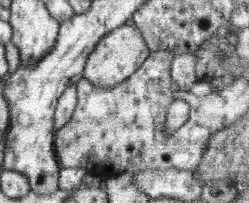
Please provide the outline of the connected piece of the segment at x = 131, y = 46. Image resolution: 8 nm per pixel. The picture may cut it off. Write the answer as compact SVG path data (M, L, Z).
M134 25L118 26L98 41L86 59L86 66L81 77L98 87L115 87L119 82L134 74L150 53L151 50L146 45L142 33Z

